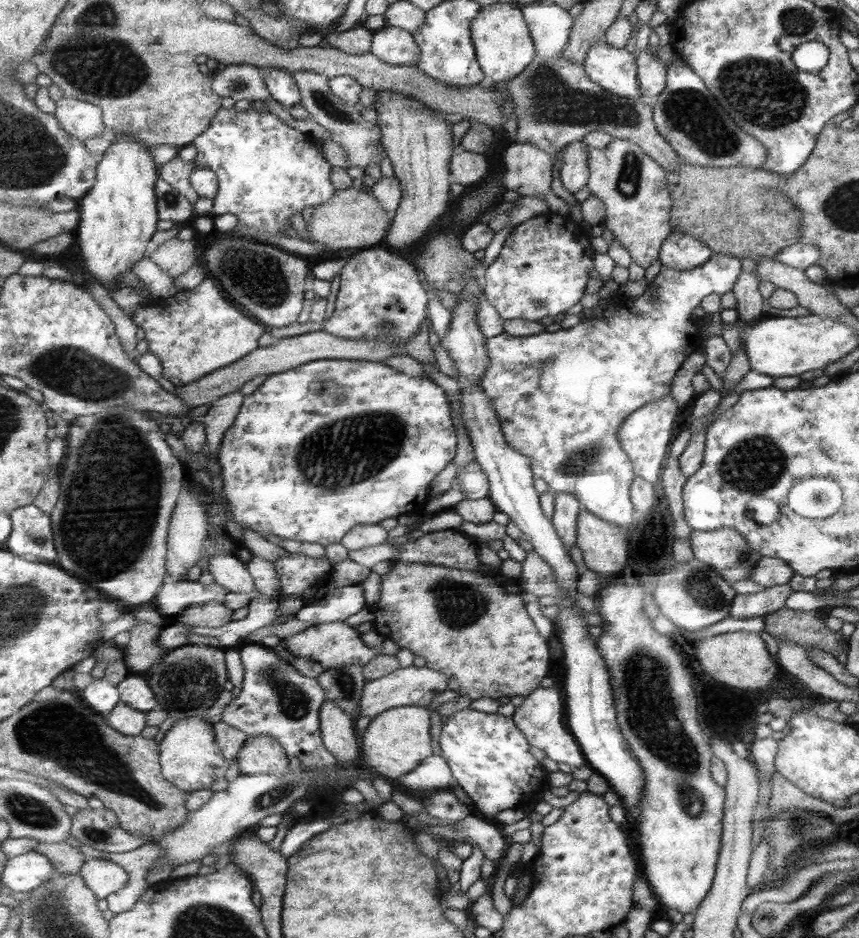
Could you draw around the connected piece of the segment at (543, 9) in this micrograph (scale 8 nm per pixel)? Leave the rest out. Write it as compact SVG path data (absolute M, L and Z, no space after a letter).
M534 2L521 8L542 60L563 53L570 44L575 17L557 3Z

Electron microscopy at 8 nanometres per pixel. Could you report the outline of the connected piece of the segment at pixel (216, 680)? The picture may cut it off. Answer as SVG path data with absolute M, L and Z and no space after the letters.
M183 645L173 649L171 654L167 654L162 658L159 664L156 664L151 668L151 673L145 676L153 692L155 692L158 706L157 708L163 709L165 712L169 712L169 718L161 724L161 736L158 741L162 741L162 736L169 732L176 722L205 714L207 708L211 708L219 694L225 692L225 684L227 684L227 666L225 666L225 650L215 646L197 646L195 645Z

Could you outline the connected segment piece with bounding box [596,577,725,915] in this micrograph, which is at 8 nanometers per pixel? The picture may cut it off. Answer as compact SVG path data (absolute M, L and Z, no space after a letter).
M615 578L608 582L605 587L601 587L597 594L598 614L602 617L603 635L599 641L599 651L603 655L605 662L610 672L611 686L613 687L615 697L615 708L618 714L618 723L622 728L623 736L629 742L631 750L635 753L635 756L639 759L640 765L643 767L645 775L645 788L642 792L640 800L640 824L638 827L640 833L640 848L642 851L642 859L644 863L644 873L646 879L651 885L651 892L653 894L654 903L664 905L665 907L674 908L682 915L694 912L698 907L698 904L705 898L707 891L710 890L711 878L713 876L713 870L717 866L715 864L715 858L718 858L717 852L721 848L721 810L725 810L723 804L723 788L719 788L719 785L711 777L710 773L710 760L712 756L709 756L709 744L707 744L707 738L705 734L701 732L699 728L699 722L695 720L697 714L695 714L695 692L693 692L693 686L691 686L691 678L689 678L689 672L683 668L681 664L681 658L679 654L673 650L671 642L667 640L661 634L657 634L651 626L651 619L654 616L652 606L650 604L649 596L645 592L645 586L643 584L637 584L635 586L629 586L625 578Z

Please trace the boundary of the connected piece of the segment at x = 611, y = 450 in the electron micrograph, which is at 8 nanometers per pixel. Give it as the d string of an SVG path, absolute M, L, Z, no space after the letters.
M713 253L706 263L690 269L674 269L661 265L659 272L655 274L655 278L647 286L647 289L638 298L619 298L618 306L611 312L611 316L605 320L593 320L591 323L580 328L561 329L555 332L542 332L533 336L511 336L504 332L499 336L494 336L488 339L487 348L490 352L491 364L487 369L486 375L482 378L482 387L486 390L487 396L494 402L495 408L498 410L499 420L502 422L503 432L506 434L508 443L528 456L535 478L543 479L554 494L571 493L579 498L579 503L583 505L583 509L590 511L603 518L605 522L611 522L619 528L632 528L638 521L638 515L631 500L631 490L634 478L636 477L634 462L631 460L630 454L622 447L622 442L618 437L622 430L623 423L626 422L629 416L638 411L639 408L651 401L660 399L663 395L669 395L669 386L671 379L675 376L675 372L681 362L699 349L701 345L701 326L700 322L693 324L691 322L691 312L693 308L699 306L701 298L706 298L708 295L717 294L719 296L729 292L734 282L740 275L740 263L737 257Z

